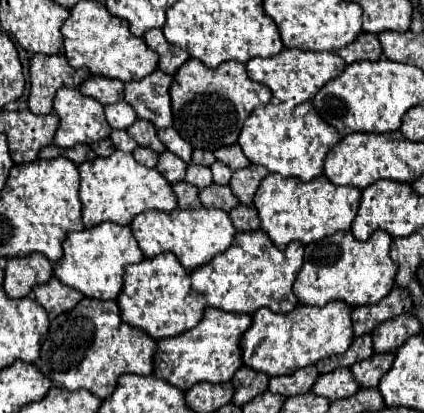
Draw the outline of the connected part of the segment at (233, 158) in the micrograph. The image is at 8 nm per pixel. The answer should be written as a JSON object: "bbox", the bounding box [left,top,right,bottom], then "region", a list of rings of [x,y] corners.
{"bbox":[215,143,249,171],"region":[[[235,143],[235,145],[229,145],[229,147],[221,147],[215,151],[215,157],[219,161],[223,161],[231,171],[237,171],[237,169],[243,169],[249,165],[249,159],[243,155],[241,147]]]}

